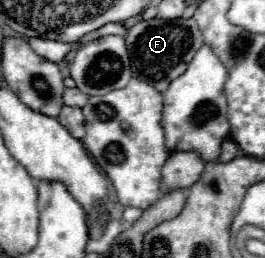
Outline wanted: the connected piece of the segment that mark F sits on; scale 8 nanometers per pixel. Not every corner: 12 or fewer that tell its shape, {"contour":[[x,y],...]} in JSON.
{"contour":[[194,19],[140,21],[132,75],[166,91],[204,45]]}

